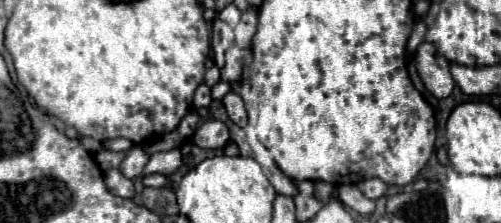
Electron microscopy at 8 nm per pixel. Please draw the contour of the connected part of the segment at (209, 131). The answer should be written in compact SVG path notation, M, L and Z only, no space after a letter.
M210 119L196 129L192 141L202 149L222 149L230 141L230 133L222 121Z

